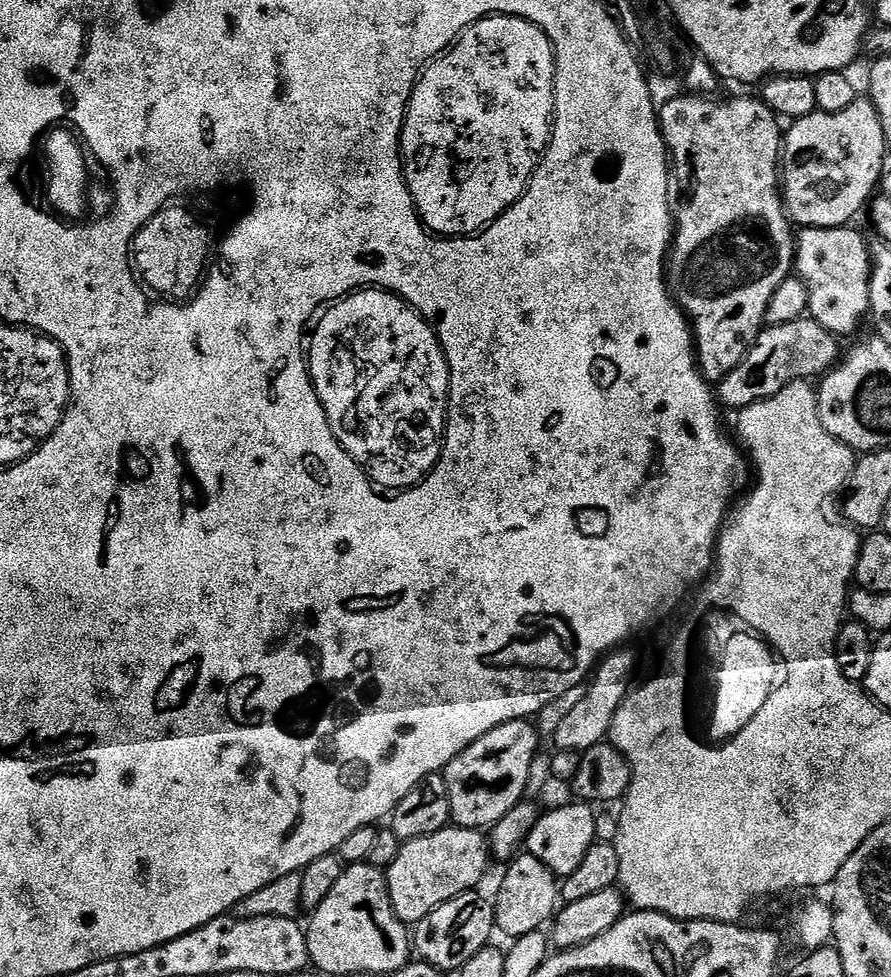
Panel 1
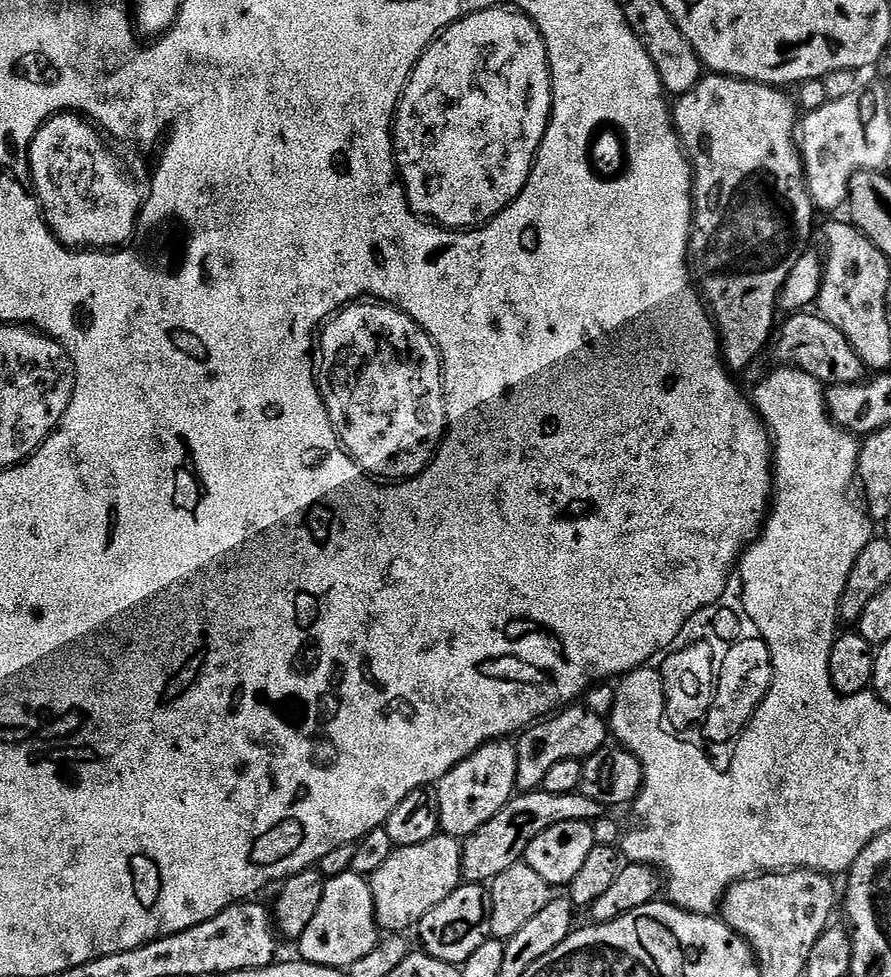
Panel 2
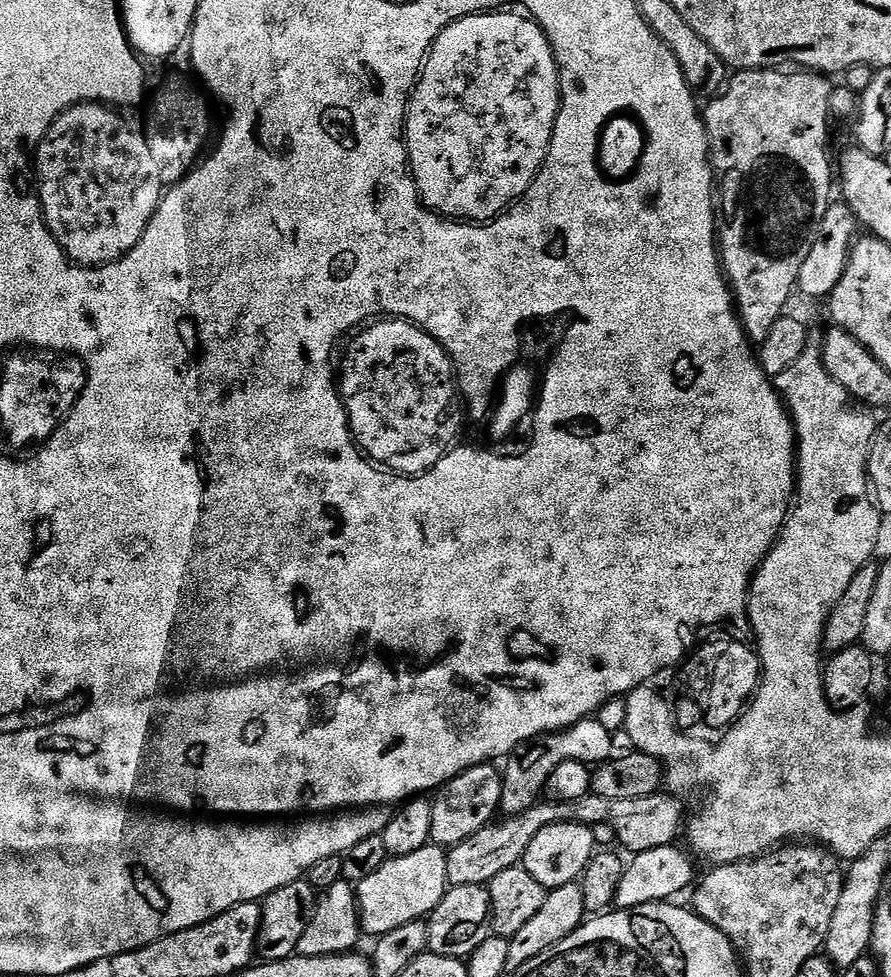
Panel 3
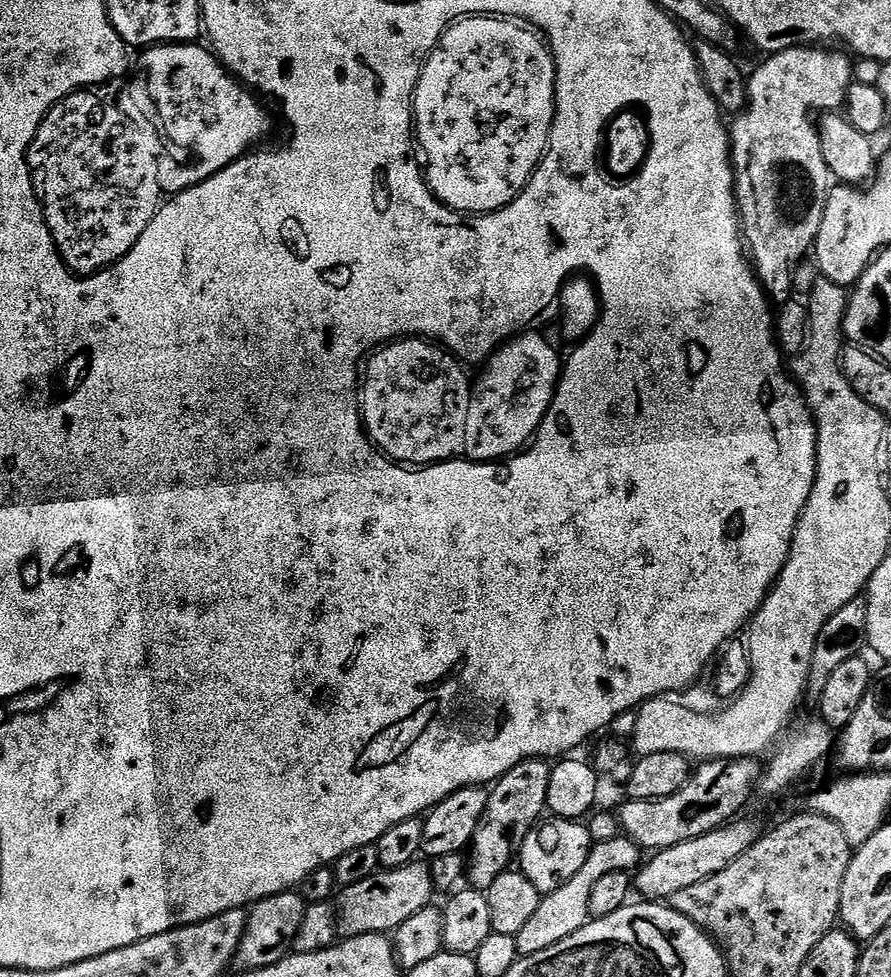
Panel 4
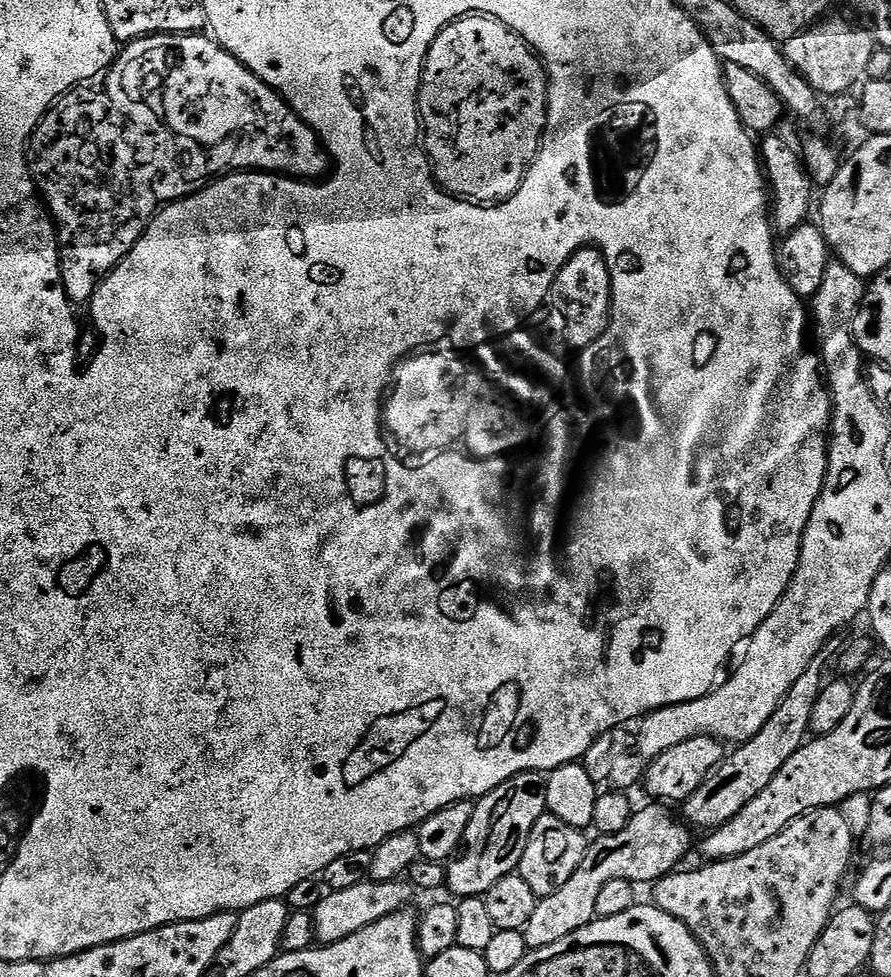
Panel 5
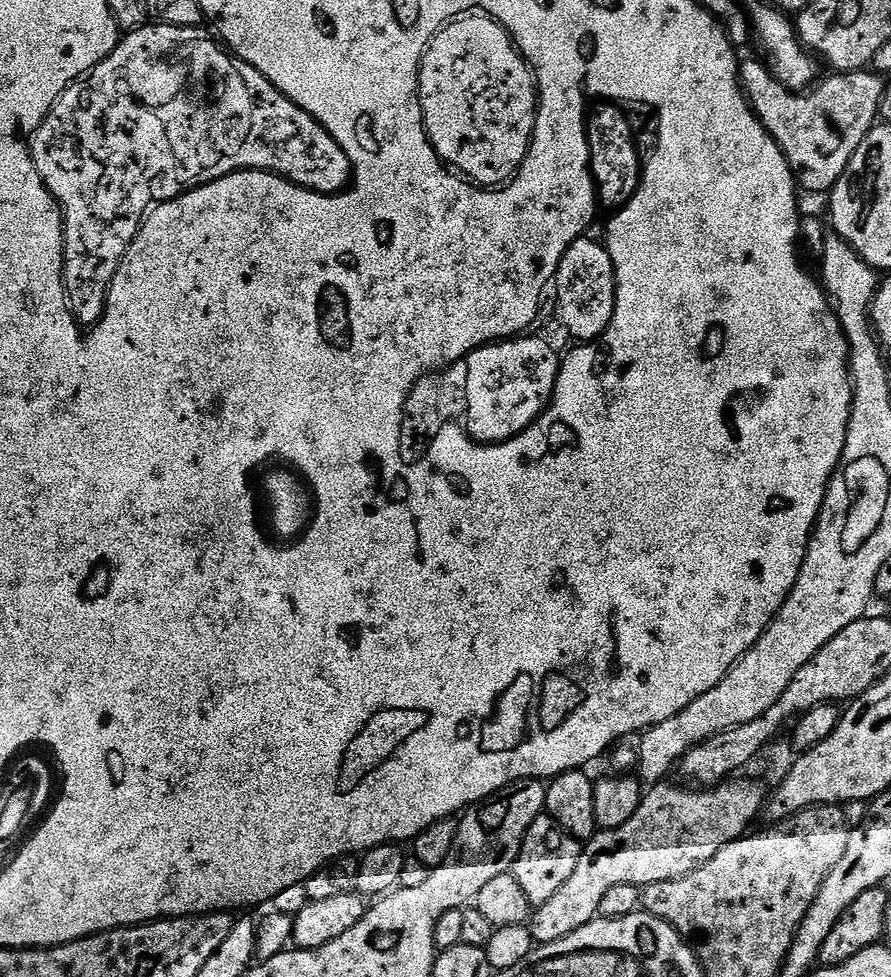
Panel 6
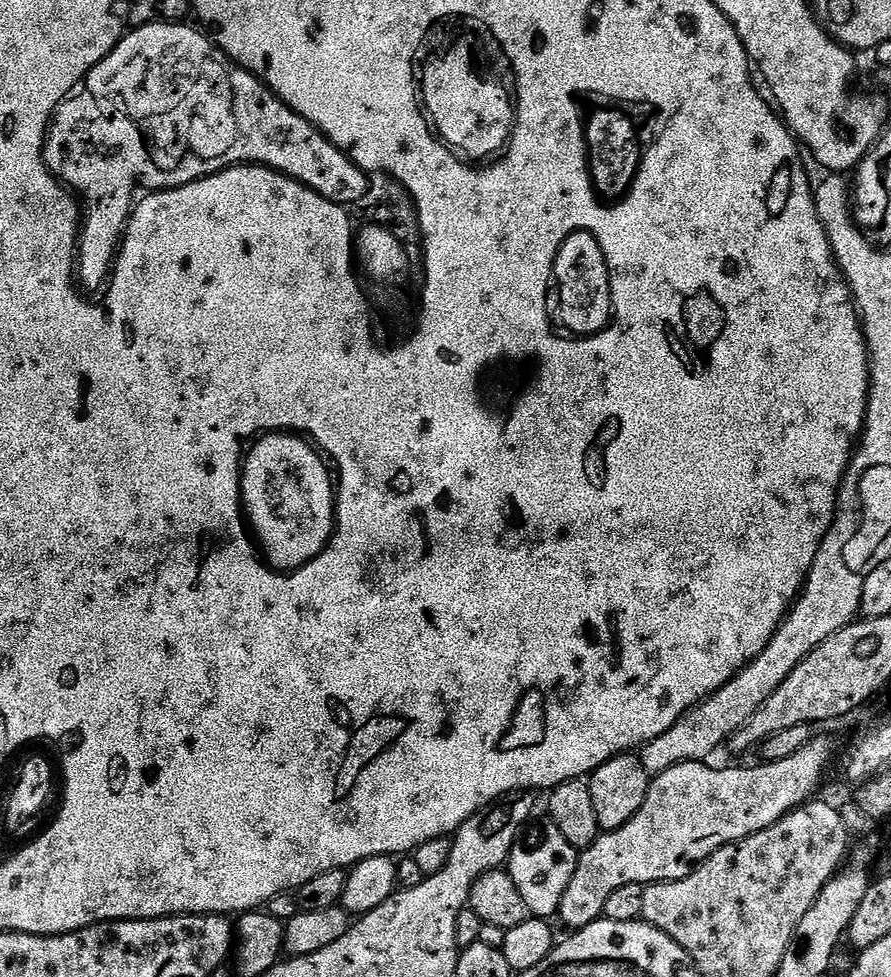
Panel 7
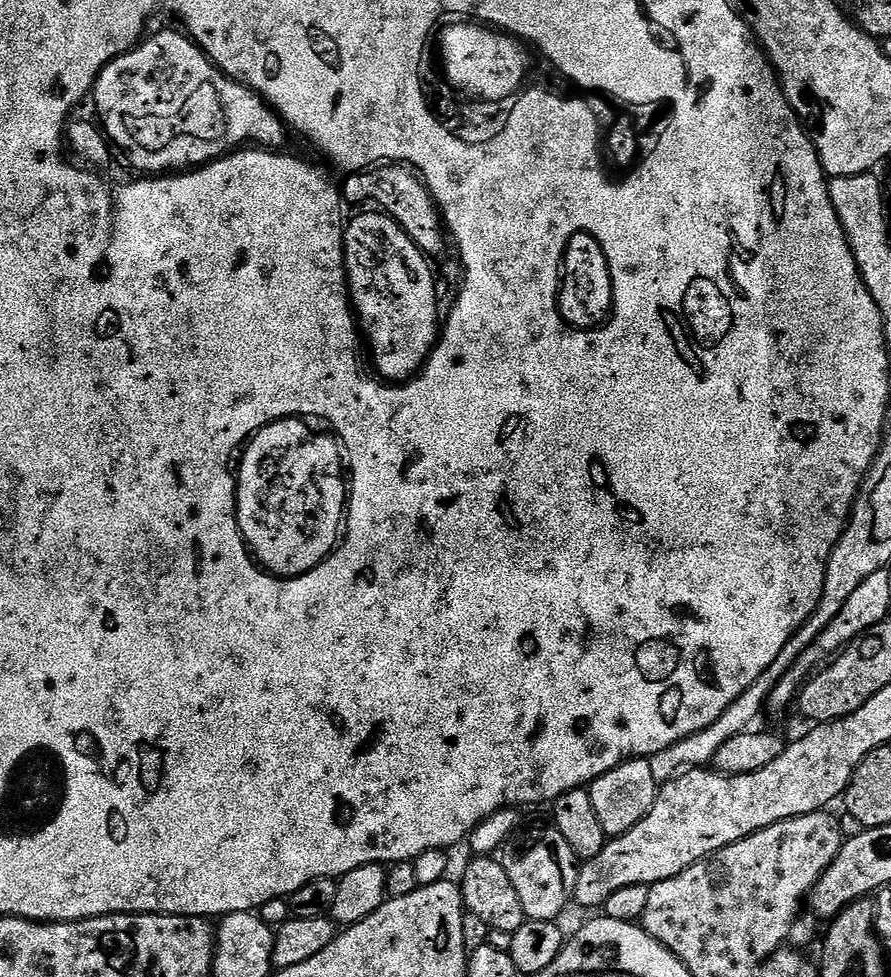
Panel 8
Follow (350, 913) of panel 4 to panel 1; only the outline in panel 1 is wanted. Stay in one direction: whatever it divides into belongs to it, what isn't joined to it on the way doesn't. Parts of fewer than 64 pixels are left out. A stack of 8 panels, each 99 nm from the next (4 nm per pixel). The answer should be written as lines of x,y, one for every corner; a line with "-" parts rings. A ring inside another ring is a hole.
449,826
430,834
426,838
414,838
401,843
398,858
386,869
390,902
394,906
394,914
403,924
415,926
426,914
430,914
438,906
458,898
464,892
479,889
480,879
488,868
490,861
490,844
483,831
475,828
458,828

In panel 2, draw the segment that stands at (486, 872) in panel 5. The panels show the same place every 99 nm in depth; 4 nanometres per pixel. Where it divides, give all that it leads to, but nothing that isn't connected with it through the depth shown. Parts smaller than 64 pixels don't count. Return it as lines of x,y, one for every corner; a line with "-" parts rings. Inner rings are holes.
569,706
559,714
533,724
515,741
518,754
516,786
520,792
537,791
543,785
546,774
550,774
550,769
558,762
567,760
583,762
601,751
605,747
604,743
610,740
610,728
605,717
603,720
598,713
587,712
580,707

